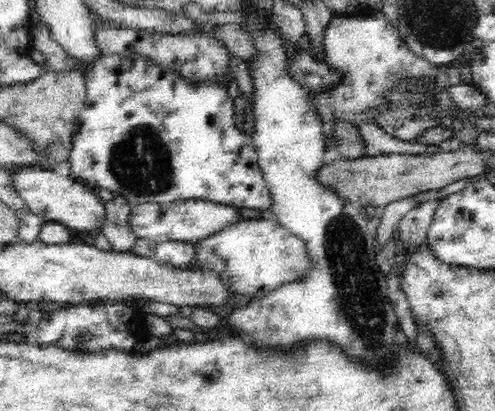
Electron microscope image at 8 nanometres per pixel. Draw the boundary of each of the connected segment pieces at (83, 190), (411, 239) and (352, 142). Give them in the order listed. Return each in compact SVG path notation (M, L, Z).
M14 168L10 172L10 182L30 212L45 221L60 223L80 232L80 236L100 230L106 220L105 203L100 200L98 192L92 192L72 176L62 176L57 171L42 168Z
M428 200L410 209L399 220L399 240L403 242L405 254L412 254L425 242L429 226L440 200Z
M334 121L323 125L326 134L333 138L340 158L356 160L360 156L366 156L366 142L362 139L358 127L348 121Z

